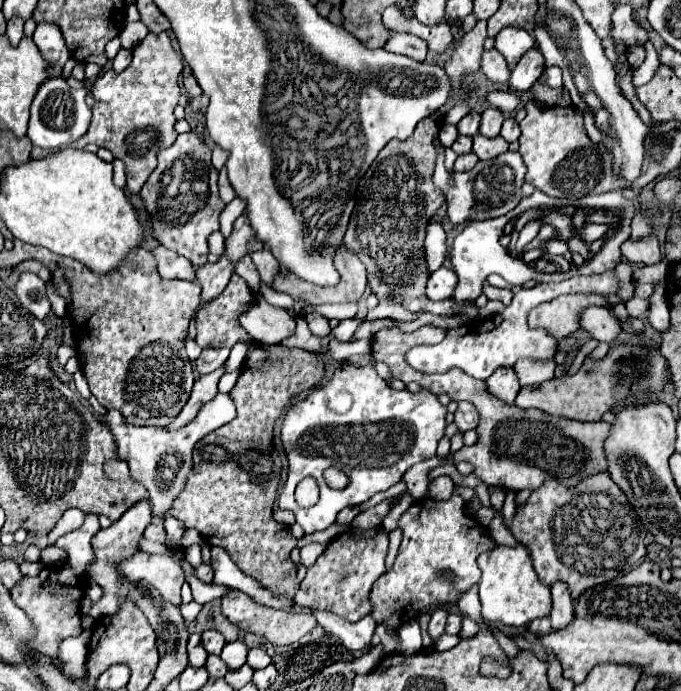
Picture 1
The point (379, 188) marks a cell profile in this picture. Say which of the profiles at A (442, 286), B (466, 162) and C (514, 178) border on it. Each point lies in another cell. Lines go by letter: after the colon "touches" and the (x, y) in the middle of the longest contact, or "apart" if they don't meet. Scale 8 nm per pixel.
A: touches (428, 297)
B: apart
C: touches (434, 170)

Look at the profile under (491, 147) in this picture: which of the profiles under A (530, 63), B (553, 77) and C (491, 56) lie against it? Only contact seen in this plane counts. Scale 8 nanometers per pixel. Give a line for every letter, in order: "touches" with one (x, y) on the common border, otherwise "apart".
A: apart
B: apart
C: apart

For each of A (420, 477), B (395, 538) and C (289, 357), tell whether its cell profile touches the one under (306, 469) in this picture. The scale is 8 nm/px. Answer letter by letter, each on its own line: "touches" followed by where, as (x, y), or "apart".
A: touches (415, 464)
B: apart
C: touches (283, 413)

